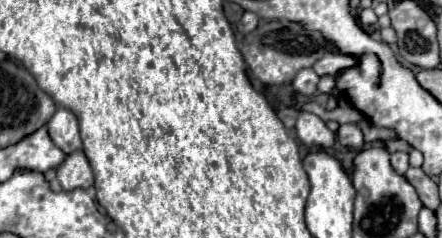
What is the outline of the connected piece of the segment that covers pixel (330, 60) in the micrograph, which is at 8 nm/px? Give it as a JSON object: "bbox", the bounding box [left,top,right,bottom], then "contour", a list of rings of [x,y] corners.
{"bbox":[313,53,357,77],"contour":[[[325,53],[325,57],[321,61],[317,61],[313,65],[313,69],[315,69],[317,75],[337,77],[343,69],[349,69],[353,65],[357,65],[355,57],[349,57],[349,55],[343,55],[343,53]]]}

